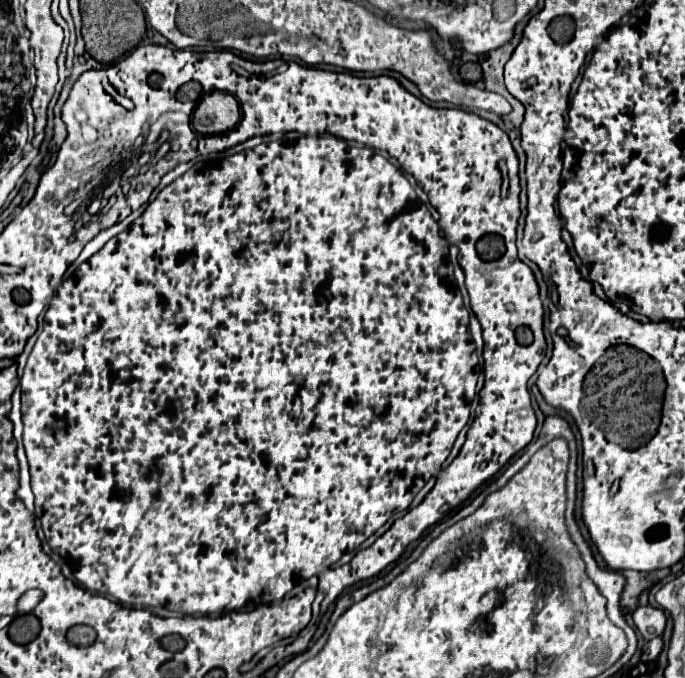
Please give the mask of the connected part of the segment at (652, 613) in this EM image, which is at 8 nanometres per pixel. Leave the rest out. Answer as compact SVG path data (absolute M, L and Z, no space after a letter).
M638 607L634 613L632 613L632 619L634 619L634 625L636 629L640 631L640 635L648 641L648 639L654 639L658 635L662 635L664 631L664 625L666 625L666 615L662 609L656 609L656 607Z

